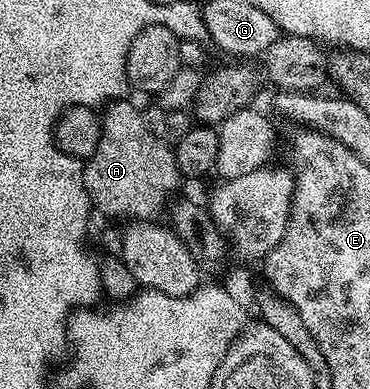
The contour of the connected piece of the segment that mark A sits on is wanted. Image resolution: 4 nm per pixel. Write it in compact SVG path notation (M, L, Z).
M127 98L117 99L103 108L98 149L94 149L94 153L84 163L84 184L93 208L97 212L101 211L102 214L109 215L112 218L109 220L152 221L159 216L156 214L164 206L164 210L169 206L170 200L177 194L176 186L182 183L182 176L176 164L175 150L158 137L154 137L144 111L128 102Z

